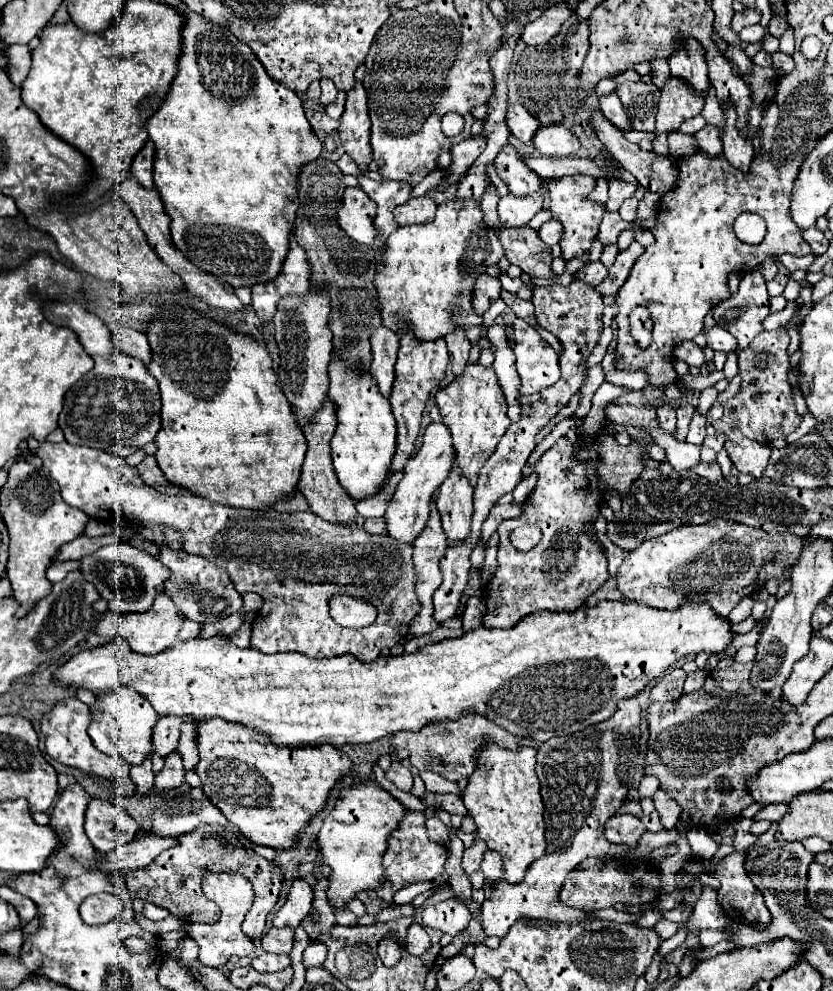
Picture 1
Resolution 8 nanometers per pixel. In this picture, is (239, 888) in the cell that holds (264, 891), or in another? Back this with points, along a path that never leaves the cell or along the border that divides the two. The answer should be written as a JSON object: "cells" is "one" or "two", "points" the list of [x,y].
{"cells":"two","points":[[217,873],[238,873],[252,883],[254,891],[253,902],[245,917]]}

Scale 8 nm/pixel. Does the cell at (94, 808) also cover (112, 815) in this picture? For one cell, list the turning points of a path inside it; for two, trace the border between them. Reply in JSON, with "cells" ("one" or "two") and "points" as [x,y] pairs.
{"cells":"one","points":[[96,812]]}

